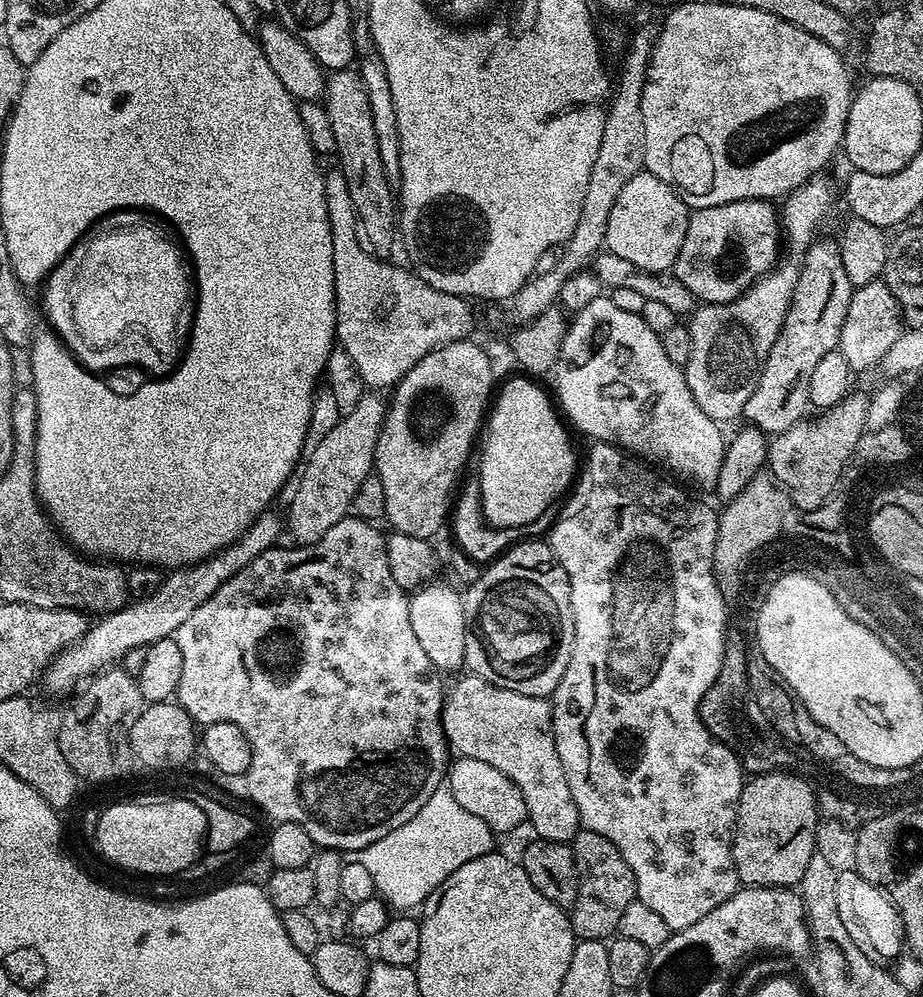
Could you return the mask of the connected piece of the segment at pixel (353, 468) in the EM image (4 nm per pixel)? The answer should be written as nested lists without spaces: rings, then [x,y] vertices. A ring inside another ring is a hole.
[[[365,394],[350,414],[341,416],[328,434],[315,441],[316,449],[307,453],[304,473],[302,468],[298,476],[298,494],[286,508],[286,528],[287,531],[288,528],[292,531],[292,536],[296,539],[293,541],[297,545],[317,544],[322,534],[330,530],[330,526],[338,526],[338,522],[349,515],[354,494],[358,494],[358,486],[362,486],[367,476],[373,475],[376,443],[384,426],[386,411],[385,401],[380,401],[376,396],[379,395]]]

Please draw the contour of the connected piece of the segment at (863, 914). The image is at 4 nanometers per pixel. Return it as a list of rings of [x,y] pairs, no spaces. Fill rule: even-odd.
[[[854,870],[837,871],[836,881],[838,882],[838,914],[854,946],[870,958],[870,962],[883,964],[885,966],[895,965],[902,955],[902,949],[906,944],[904,935],[904,924],[900,921],[900,912],[891,896],[883,888],[874,886],[874,882],[866,882]]]

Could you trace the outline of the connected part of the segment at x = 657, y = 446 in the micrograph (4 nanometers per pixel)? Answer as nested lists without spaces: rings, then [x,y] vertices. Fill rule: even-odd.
[[[611,300],[608,312],[596,312],[596,332],[592,332],[592,340],[588,340],[588,352],[580,352],[580,356],[572,356],[572,360],[564,360],[564,364],[557,360],[555,376],[555,399],[558,404],[560,399],[559,407],[562,412],[564,407],[565,412],[563,415],[569,421],[572,419],[586,435],[593,436],[593,441],[615,444],[617,448],[653,465],[661,464],[656,465],[661,469],[669,468],[677,472],[681,481],[689,480],[700,488],[715,489],[718,470],[722,470],[726,436],[720,433],[721,425],[711,420],[700,409],[698,402],[694,402],[694,394],[684,377],[684,369],[666,358],[660,336],[654,334],[650,326],[646,326],[640,314],[622,310],[614,306]]]

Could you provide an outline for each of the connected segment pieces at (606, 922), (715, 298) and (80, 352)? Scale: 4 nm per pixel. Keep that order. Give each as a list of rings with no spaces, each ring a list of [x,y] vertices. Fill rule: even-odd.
[[[581,830],[570,841],[576,869],[580,875],[580,889],[570,909],[572,933],[580,940],[607,941],[620,927],[622,910],[637,899],[636,879],[626,866],[626,858],[602,834]]]
[[[739,200],[722,206],[695,209],[689,215],[686,238],[674,265],[674,275],[690,290],[697,301],[725,304],[738,299],[753,282],[761,280],[776,267],[782,256],[782,220],[775,203],[767,200]]]
[[[116,216],[105,224],[98,224],[90,234],[81,236],[48,273],[43,288],[44,312],[52,323],[49,324],[51,331],[84,366],[92,366],[98,372],[129,364],[128,360],[144,360],[144,352],[136,356],[136,348],[148,344],[148,360],[152,360],[156,368],[160,368],[160,364],[168,364],[172,369],[177,367],[172,352],[179,353],[180,344],[184,344],[190,307],[186,272],[162,232],[144,223],[142,216]],[[144,332],[148,332],[148,336],[160,336],[160,340],[144,340]]]

